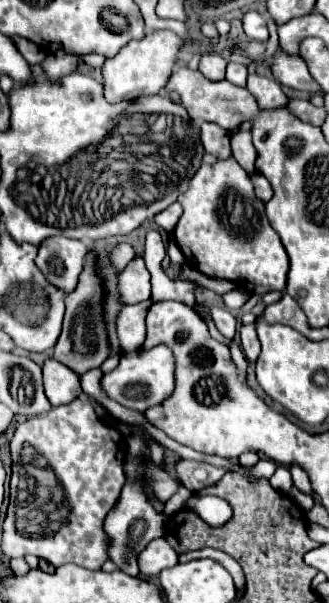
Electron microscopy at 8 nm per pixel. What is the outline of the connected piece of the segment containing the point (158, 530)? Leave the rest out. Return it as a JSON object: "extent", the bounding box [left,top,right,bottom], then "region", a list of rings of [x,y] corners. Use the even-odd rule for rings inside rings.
{"extent":[103,484,165,576],"region":[[[125,484],[123,492],[119,496],[119,502],[113,506],[113,510],[107,514],[103,530],[107,534],[107,542],[109,542],[109,560],[125,574],[129,576],[139,576],[139,568],[137,568],[137,556],[139,552],[143,552],[143,548],[155,540],[161,538],[165,534],[165,516],[155,512],[155,508],[149,504],[149,500],[145,498],[145,490],[141,484]]]}

